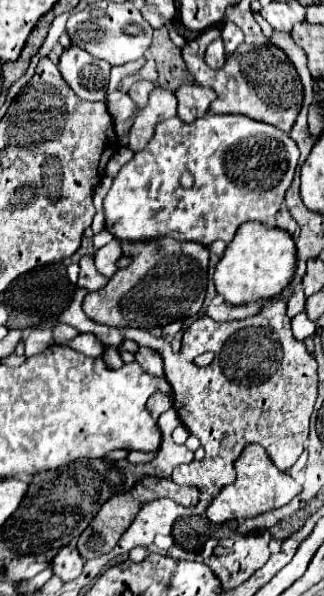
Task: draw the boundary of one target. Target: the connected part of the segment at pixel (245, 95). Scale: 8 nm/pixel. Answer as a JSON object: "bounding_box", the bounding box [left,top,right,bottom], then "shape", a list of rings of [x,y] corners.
{"bounding_box":[183,36,303,132],"shape":[[[201,36],[191,40],[183,48],[183,58],[195,82],[201,86],[209,86],[217,92],[217,100],[209,108],[213,114],[243,114],[253,120],[271,124],[283,132],[291,130],[301,110],[303,86],[293,64],[287,60],[287,56],[279,48],[271,44],[263,44],[255,50],[249,50],[243,44],[233,54],[227,56],[223,68],[213,70],[203,62],[203,58],[199,58],[199,44],[203,44]]]}

